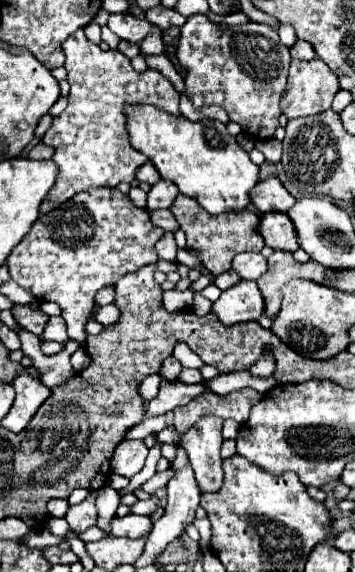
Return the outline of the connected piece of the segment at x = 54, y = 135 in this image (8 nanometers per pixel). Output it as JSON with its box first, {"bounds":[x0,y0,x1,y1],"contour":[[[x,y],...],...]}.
{"bounds":[40,30,182,214],"contour":[[[84,30],[70,34],[62,44],[62,50],[66,56],[66,80],[70,82],[68,108],[54,118],[52,126],[42,136],[42,142],[54,146],[56,150],[54,162],[58,164],[60,174],[50,190],[50,196],[46,196],[46,200],[40,204],[40,214],[48,214],[72,196],[90,188],[116,186],[120,182],[134,180],[136,168],[148,158],[130,144],[126,128],[128,118],[124,114],[126,106],[150,104],[172,116],[182,116],[178,108],[180,92],[174,90],[172,82],[162,72],[154,68],[146,68],[144,72],[134,70],[122,52],[102,50],[86,38]]]}

